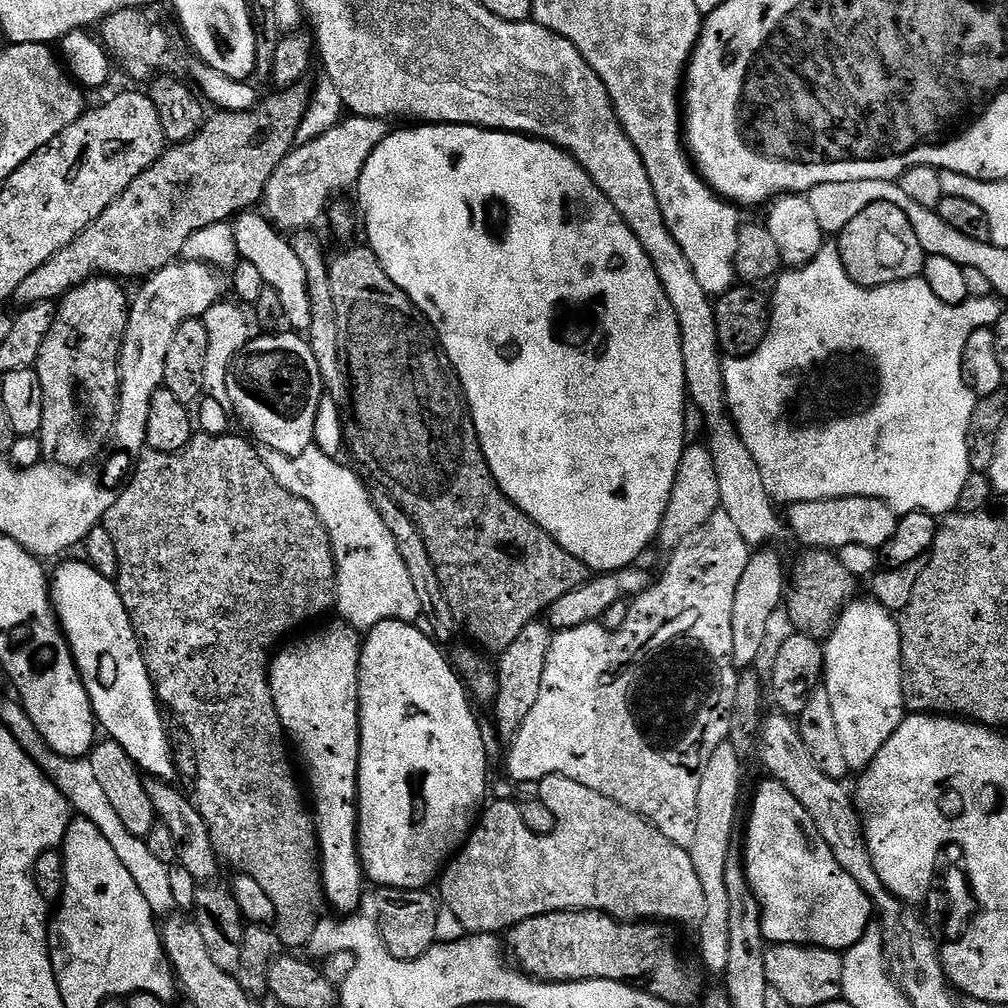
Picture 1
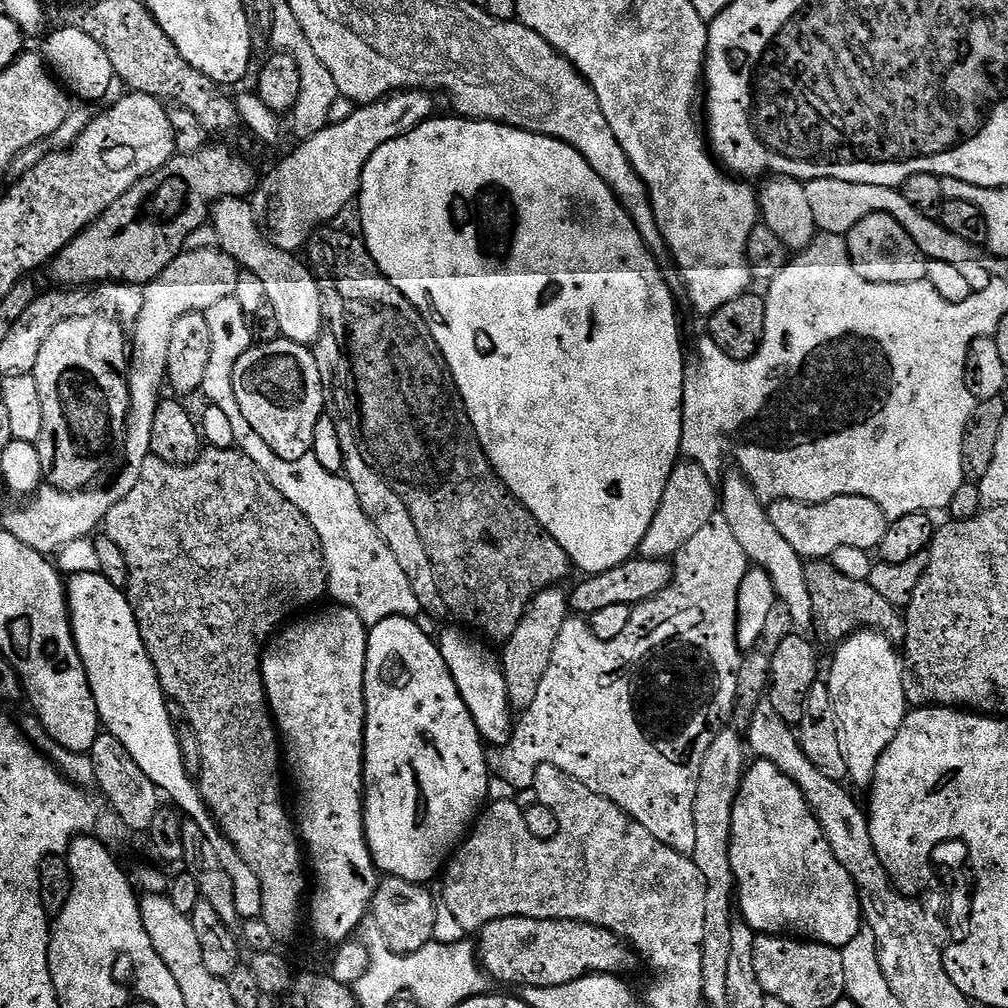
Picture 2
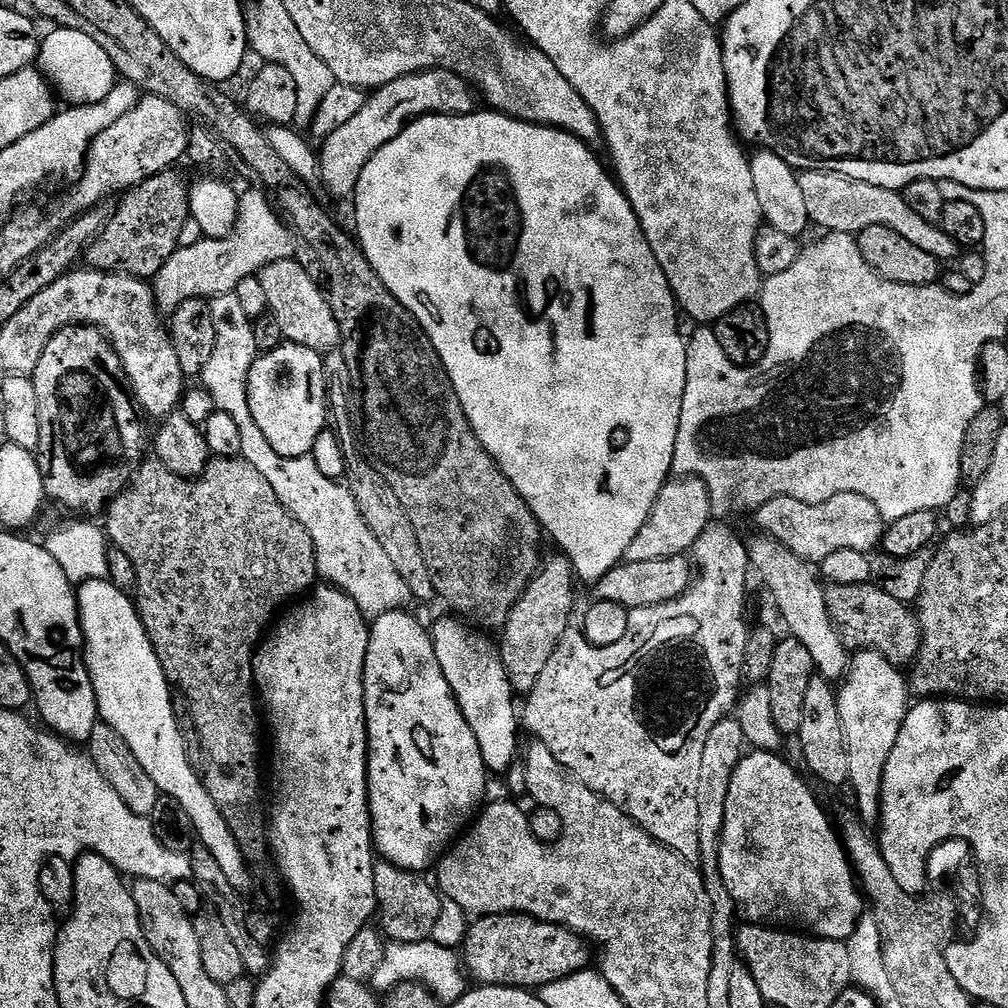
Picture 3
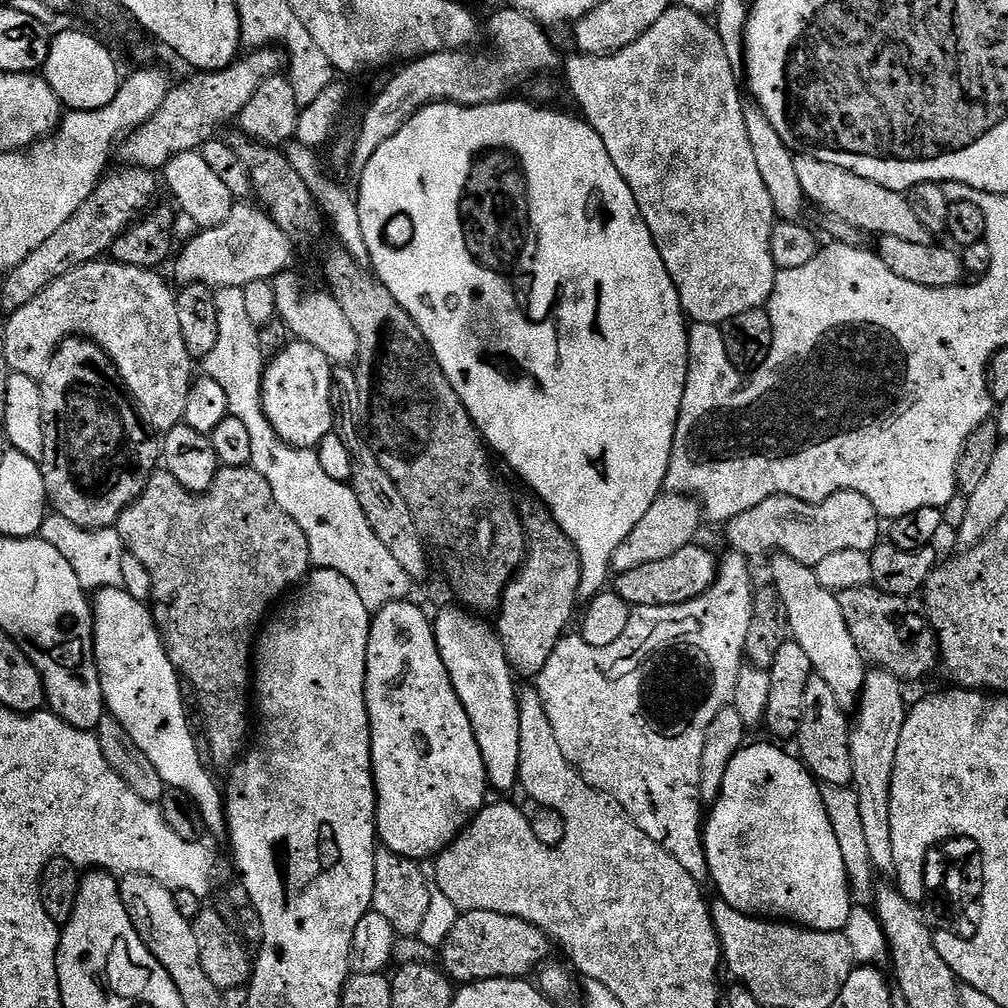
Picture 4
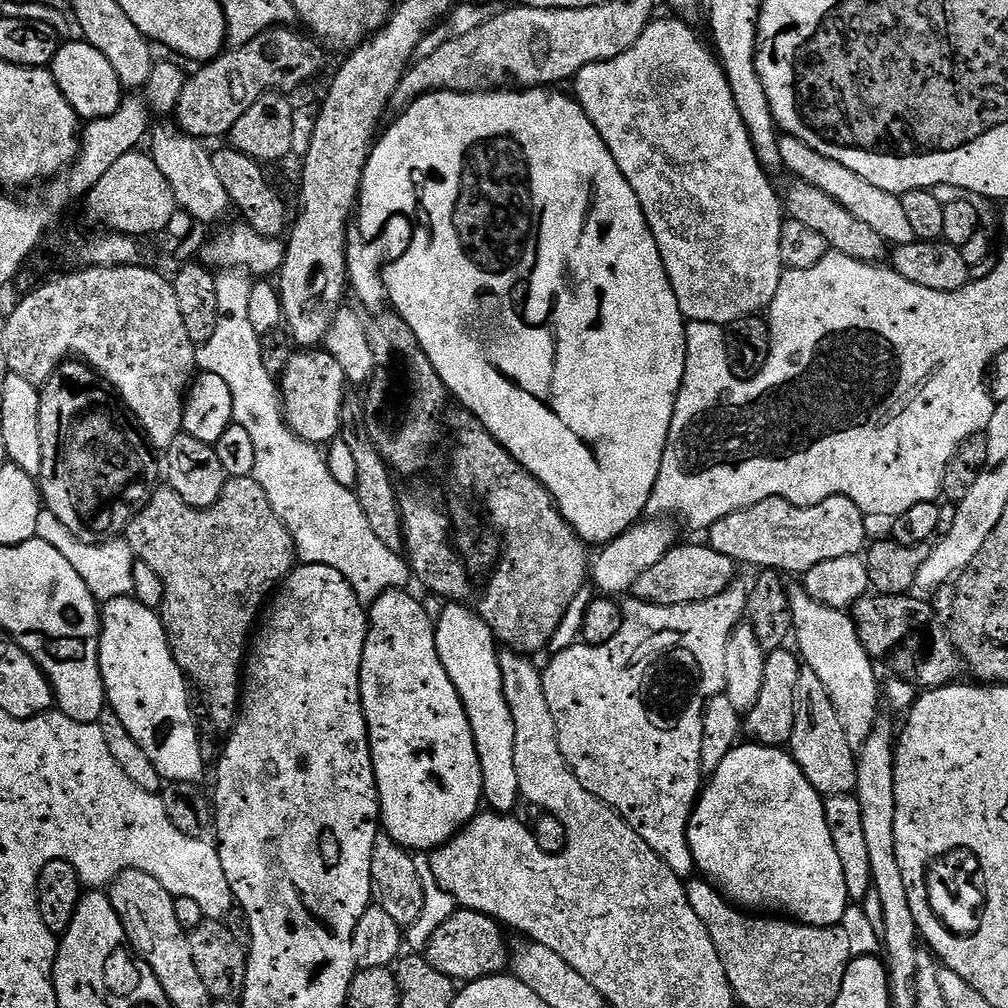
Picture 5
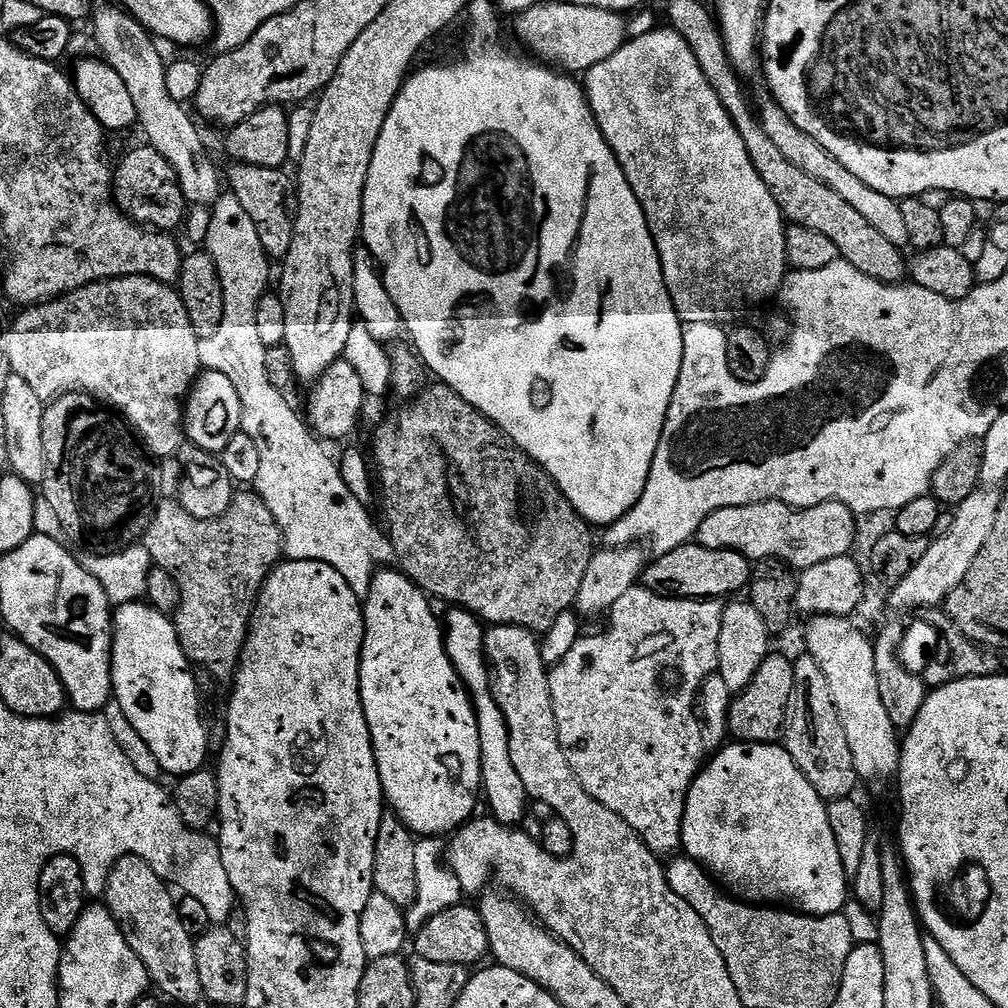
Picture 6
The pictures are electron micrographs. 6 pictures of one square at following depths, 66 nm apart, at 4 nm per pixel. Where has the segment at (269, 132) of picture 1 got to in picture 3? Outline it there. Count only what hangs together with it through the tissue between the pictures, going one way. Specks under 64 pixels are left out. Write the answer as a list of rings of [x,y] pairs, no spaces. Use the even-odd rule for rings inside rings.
[[[176,170],[160,172],[135,188],[123,193],[116,213],[107,217],[103,230],[89,246],[86,264],[98,272],[120,272],[151,281],[166,266],[166,262],[181,247],[182,226],[190,219],[188,210],[189,181],[184,181]]]

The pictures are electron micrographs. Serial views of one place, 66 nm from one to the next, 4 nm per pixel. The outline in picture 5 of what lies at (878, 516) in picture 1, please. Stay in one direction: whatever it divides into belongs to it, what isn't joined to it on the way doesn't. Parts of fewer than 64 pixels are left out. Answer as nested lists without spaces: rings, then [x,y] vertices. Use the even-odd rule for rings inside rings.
[[[771,496],[714,522],[707,529],[706,543],[740,566],[757,564],[755,567],[760,570],[803,574],[818,566],[818,562],[830,562],[830,558],[860,556],[870,540],[864,523],[864,511],[845,496],[831,496],[809,508],[799,508]]]

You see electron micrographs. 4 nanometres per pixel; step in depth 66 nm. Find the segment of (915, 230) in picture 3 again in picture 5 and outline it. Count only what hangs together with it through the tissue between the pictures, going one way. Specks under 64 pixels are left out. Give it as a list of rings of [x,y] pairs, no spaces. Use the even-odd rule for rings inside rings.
[[[784,134],[779,139],[781,165],[785,169],[788,167],[795,179],[810,182],[818,190],[822,190],[822,194],[826,194],[834,202],[850,210],[854,218],[859,218],[862,222],[866,222],[866,226],[871,226],[889,245],[911,244],[916,239],[914,228],[906,219],[906,210],[902,210],[902,202],[897,193],[878,190],[878,186],[854,174],[854,170],[846,170],[846,166],[810,150],[810,146],[806,146],[798,138]]]

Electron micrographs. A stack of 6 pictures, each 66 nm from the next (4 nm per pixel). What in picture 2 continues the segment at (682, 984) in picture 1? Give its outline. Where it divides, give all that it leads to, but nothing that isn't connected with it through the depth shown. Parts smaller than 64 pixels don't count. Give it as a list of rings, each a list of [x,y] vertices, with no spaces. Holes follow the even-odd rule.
[[[498,918],[478,933],[481,968],[500,984],[520,984],[524,988],[557,988],[583,976],[625,974],[638,964],[637,953],[610,930],[581,920],[539,920],[538,918]]]

